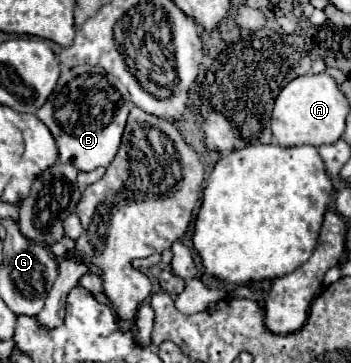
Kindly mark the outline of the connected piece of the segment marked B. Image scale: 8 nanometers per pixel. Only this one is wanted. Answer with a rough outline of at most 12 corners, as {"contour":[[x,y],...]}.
{"contour":[[99,66],[61,72],[35,116],[59,162],[109,166],[131,106]]}

